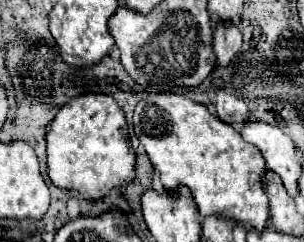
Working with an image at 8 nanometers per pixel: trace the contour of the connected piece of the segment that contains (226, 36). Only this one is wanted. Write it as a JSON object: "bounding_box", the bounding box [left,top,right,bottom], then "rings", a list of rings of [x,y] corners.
{"bounding_box":[213,24,241,66],"rings":[[[217,24],[213,34],[213,52],[217,56],[217,66],[229,66],[233,56],[241,48],[241,30],[235,24]]]}

